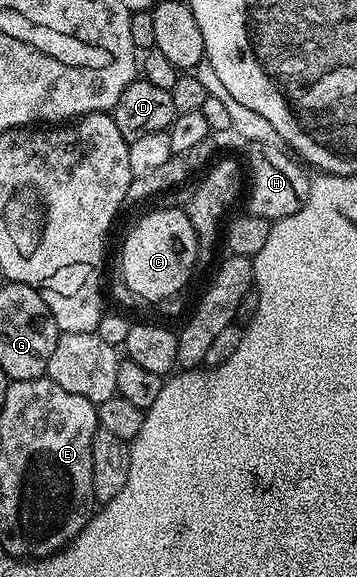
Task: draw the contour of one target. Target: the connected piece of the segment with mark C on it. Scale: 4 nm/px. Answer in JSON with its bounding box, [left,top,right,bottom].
[122,207,198,303]

